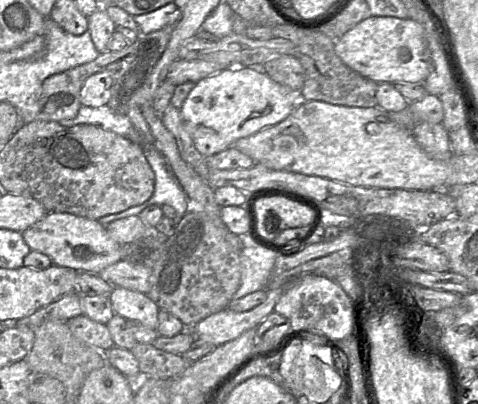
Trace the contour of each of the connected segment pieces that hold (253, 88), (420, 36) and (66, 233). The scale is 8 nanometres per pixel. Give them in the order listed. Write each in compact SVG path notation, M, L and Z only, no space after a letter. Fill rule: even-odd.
M263 66L226 67L198 81L180 111L195 147L204 157L209 157L233 146L241 138L281 122L292 113L299 101L300 91L271 79Z
M370 16L336 40L334 50L350 69L378 84L423 83L429 75L425 29L410 18Z
M48 212L21 234L31 250L47 255L54 265L77 272L99 274L122 259L122 246L109 236L104 225L70 213Z

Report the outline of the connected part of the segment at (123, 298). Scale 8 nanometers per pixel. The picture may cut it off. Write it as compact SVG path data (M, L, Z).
M114 286L108 298L115 314L156 330L160 308L148 295Z

